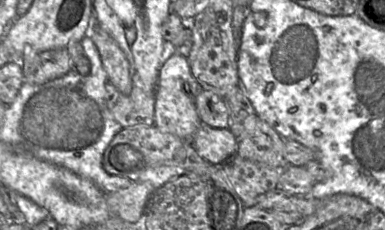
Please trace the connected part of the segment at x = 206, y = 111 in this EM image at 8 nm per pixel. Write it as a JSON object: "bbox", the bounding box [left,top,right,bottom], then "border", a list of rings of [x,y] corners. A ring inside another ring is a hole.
{"bbox":[193,89,230,129],"border":[[[203,89],[193,97],[202,124],[212,128],[224,129],[229,127],[230,114],[224,98]]]}

